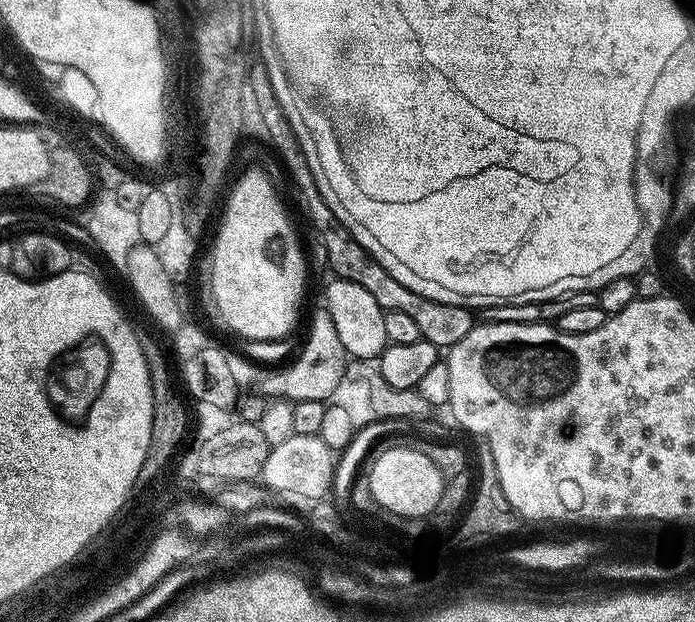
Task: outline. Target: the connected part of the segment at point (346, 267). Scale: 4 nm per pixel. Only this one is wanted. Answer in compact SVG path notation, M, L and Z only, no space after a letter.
M346 230L328 232L328 243L322 246L322 252L328 255L328 264L332 267L331 275L333 277L358 282L358 286L362 286L362 290L367 290L374 297L374 302L378 302L378 306L385 312L402 310L402 314L414 318L421 337L429 340L435 348L450 349L458 342L462 342L462 338L466 338L466 334L470 334L470 330L474 326L473 309L432 301L421 294L416 294L406 286L402 286L402 282L398 282L398 278L394 278L394 274L390 274L390 270L386 270L376 260L373 260L368 251L350 233L344 236L346 232Z

